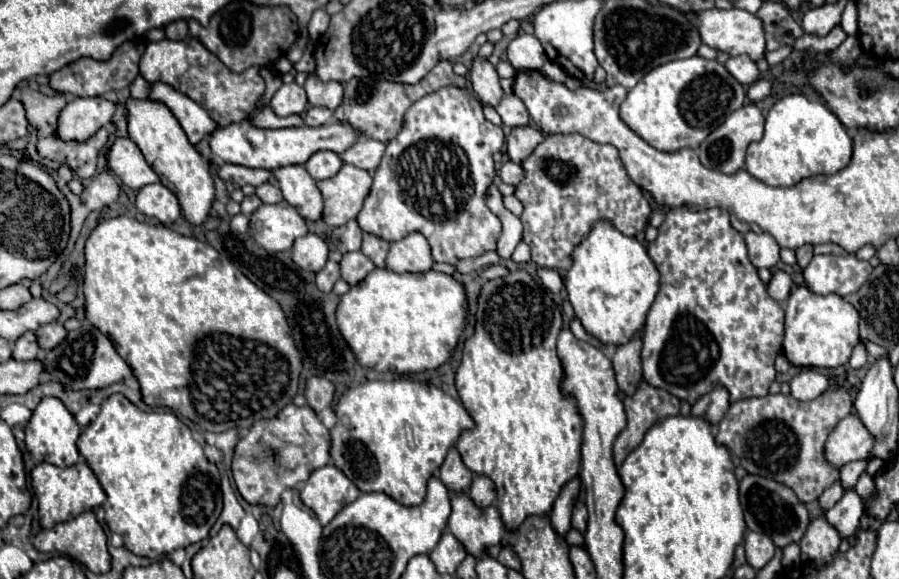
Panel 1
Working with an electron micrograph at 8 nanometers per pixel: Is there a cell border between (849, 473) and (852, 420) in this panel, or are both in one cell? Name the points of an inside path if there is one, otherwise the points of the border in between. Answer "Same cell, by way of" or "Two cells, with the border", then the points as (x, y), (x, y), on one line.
Two cells, with the border (840, 469), (842, 466), (844, 466), (844, 464), (848, 464), (848, 462), (855, 462), (868, 459)

